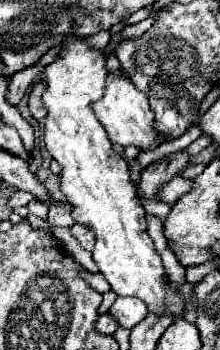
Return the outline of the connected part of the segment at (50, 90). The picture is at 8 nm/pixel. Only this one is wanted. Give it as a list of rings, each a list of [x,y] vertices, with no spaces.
[[[67,37],[67,41],[63,41],[61,57],[45,67],[45,149],[63,167],[61,189],[73,207],[73,217],[77,223],[91,225],[95,231],[97,239],[91,257],[99,273],[109,281],[111,291],[121,297],[139,297],[149,313],[183,317],[185,299],[179,295],[179,287],[167,279],[161,255],[147,235],[145,209],[137,199],[127,161],[115,153],[107,131],[91,109],[91,103],[103,97],[105,77],[107,67],[101,51],[89,49],[85,39],[79,37]]]

